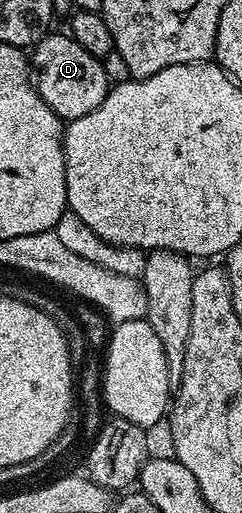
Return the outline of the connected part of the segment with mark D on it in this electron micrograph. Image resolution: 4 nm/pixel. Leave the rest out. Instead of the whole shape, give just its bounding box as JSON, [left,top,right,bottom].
[30,32,110,123]

